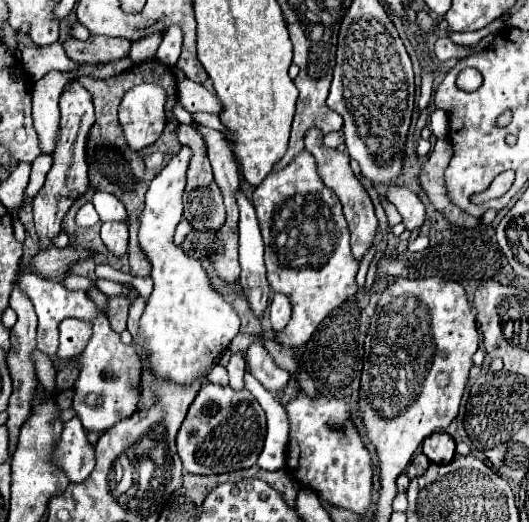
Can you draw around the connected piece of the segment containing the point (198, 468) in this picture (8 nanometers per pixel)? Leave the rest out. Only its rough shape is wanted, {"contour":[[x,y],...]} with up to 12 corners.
{"contour":[[204,383],[178,431],[186,473],[252,467],[266,415]]}

